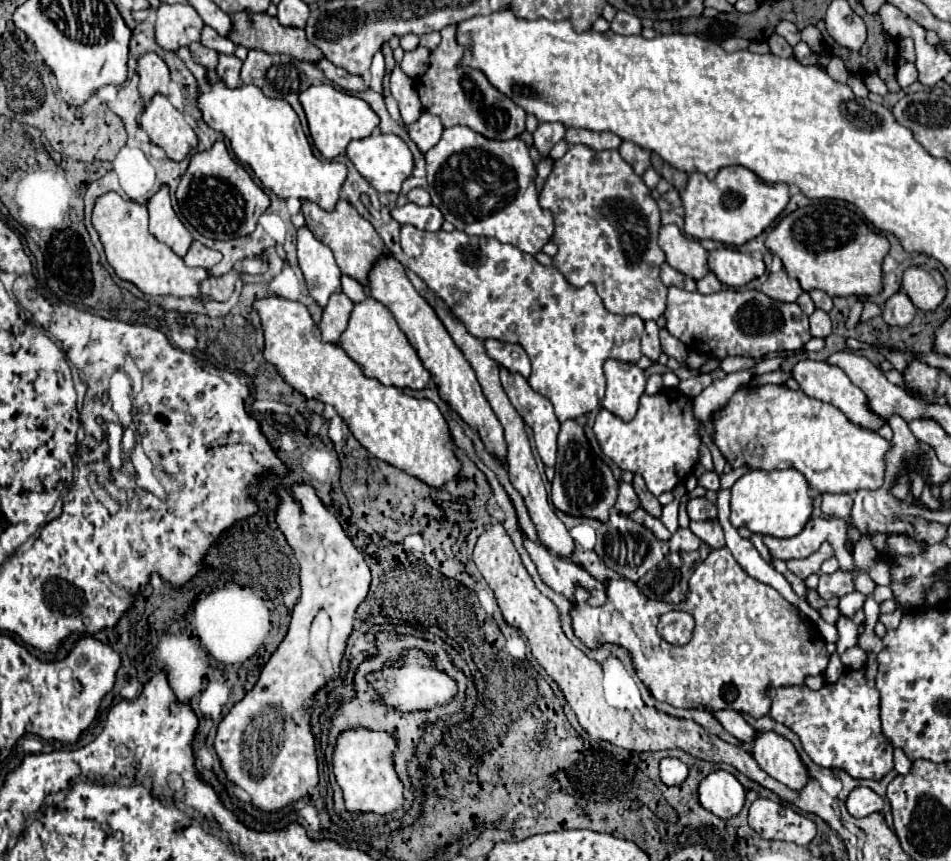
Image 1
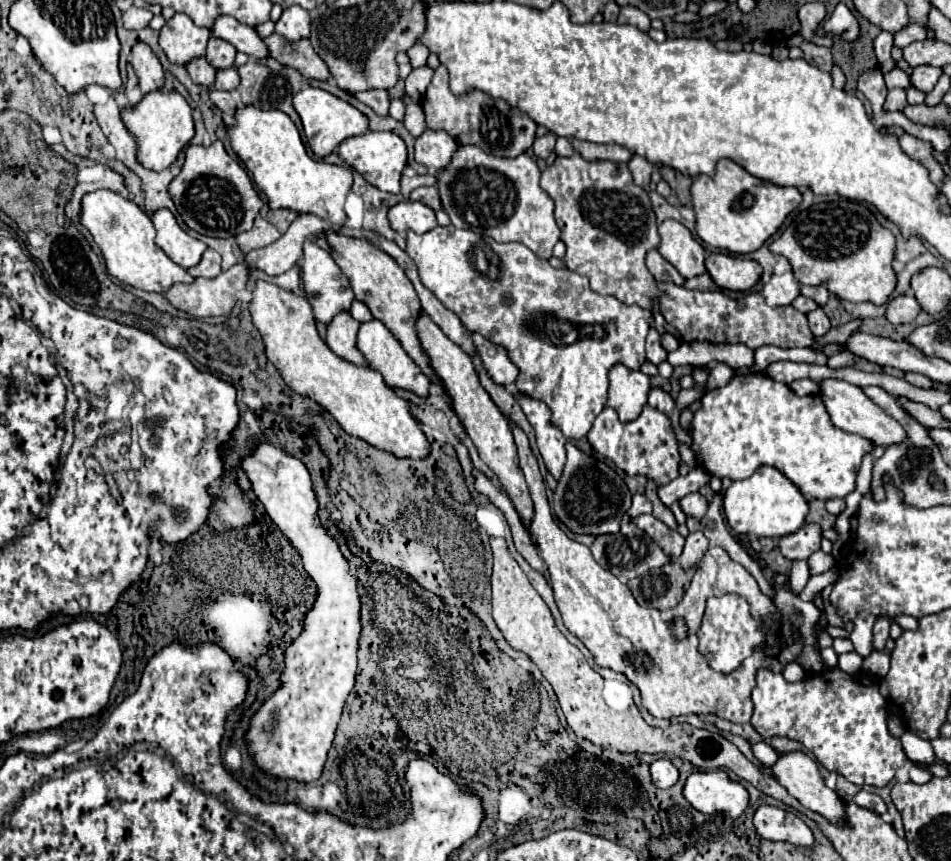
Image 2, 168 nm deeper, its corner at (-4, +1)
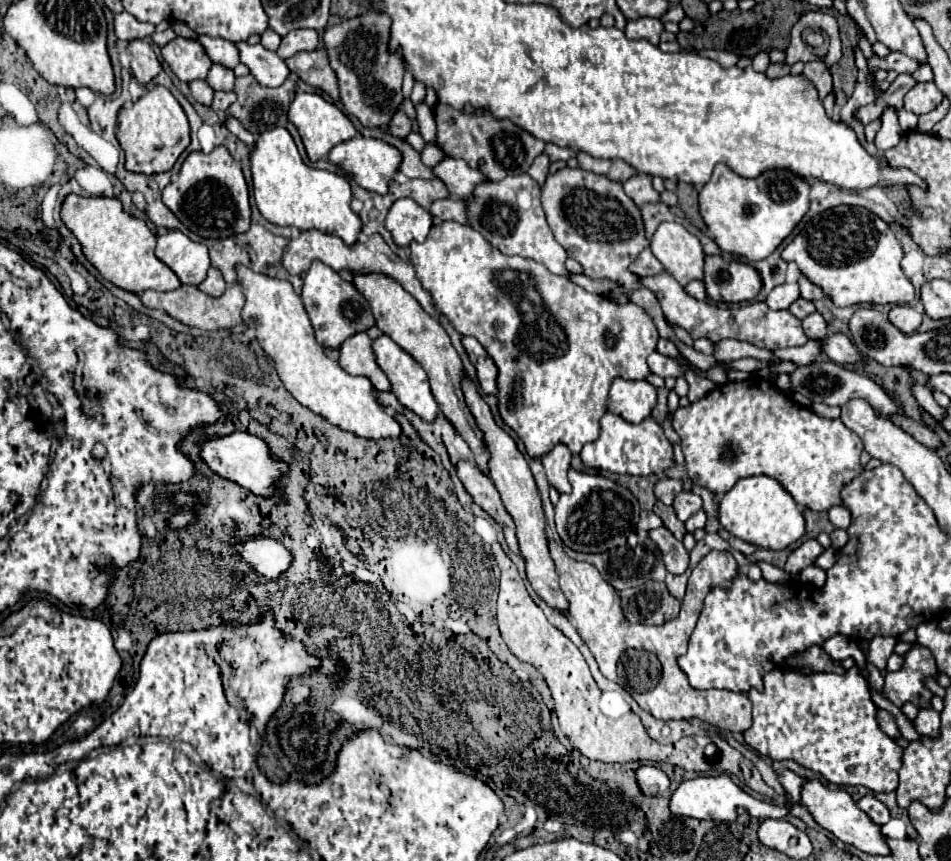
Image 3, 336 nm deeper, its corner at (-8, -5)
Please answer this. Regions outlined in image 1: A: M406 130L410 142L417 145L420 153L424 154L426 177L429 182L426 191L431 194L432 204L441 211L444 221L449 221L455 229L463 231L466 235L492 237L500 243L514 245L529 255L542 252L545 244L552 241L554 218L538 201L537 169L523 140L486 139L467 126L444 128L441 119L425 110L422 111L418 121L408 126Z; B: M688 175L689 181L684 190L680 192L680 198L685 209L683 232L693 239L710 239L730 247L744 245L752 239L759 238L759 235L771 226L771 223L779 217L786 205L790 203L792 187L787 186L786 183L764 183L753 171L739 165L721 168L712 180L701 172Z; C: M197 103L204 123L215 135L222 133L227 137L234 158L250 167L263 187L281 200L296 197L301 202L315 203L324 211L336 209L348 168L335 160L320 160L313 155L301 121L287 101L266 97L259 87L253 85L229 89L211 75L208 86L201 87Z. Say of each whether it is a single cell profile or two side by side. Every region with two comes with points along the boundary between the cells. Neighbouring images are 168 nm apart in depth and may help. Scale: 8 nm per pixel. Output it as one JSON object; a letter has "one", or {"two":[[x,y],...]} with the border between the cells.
{"A":{"two":[[444,128],[438,141],[424,154]]},"B":"one","C":"one"}

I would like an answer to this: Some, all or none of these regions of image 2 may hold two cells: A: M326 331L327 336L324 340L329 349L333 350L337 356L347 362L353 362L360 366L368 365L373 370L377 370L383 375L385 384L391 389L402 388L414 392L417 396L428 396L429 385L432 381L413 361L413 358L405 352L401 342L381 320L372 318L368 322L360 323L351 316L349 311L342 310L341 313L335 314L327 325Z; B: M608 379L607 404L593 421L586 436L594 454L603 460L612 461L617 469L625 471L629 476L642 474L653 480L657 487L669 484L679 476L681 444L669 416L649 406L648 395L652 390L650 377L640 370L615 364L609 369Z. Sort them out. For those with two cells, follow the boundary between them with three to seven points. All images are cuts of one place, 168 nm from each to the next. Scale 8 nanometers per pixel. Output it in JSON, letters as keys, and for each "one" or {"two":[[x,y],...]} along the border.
{"A":{"two":[[360,323],[356,332],[355,345],[367,364]]},"B":{"two":[[648,403],[634,419],[624,422],[619,419],[611,407],[605,405]]}}

